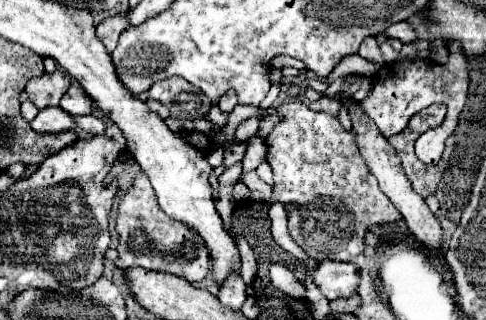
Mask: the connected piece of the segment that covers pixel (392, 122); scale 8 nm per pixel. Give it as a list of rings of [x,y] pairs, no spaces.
[[[452,44],[452,56],[446,64],[436,64],[430,58],[400,58],[392,64],[386,64],[384,70],[378,70],[372,76],[372,90],[368,96],[360,102],[360,108],[364,114],[368,114],[382,136],[390,138],[398,134],[404,126],[408,126],[408,120],[428,108],[430,104],[444,104],[448,108],[444,122],[438,126],[438,140],[446,140],[446,134],[452,134],[452,130],[458,124],[458,116],[462,106],[466,104],[468,96],[468,84],[470,84],[470,74],[468,74],[468,60],[462,52],[460,44]]]

